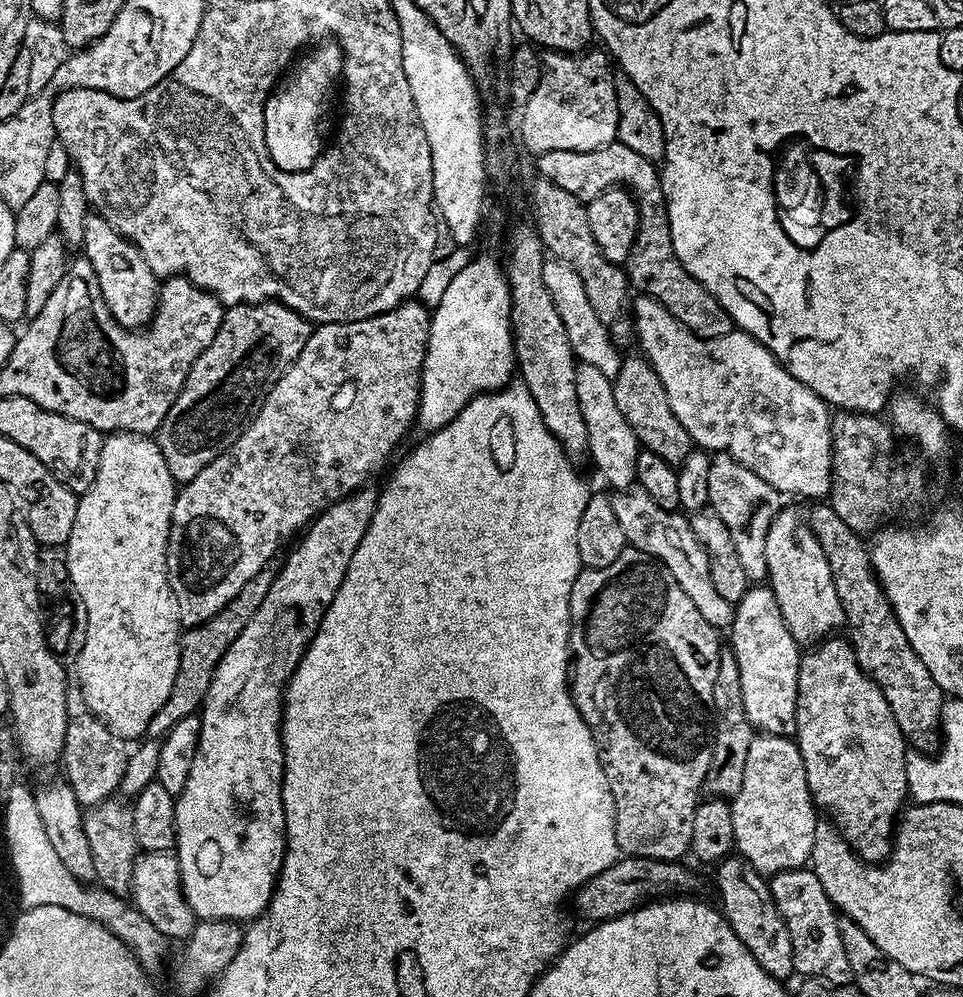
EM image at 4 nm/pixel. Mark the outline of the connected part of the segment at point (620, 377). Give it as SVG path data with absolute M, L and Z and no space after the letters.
M640 354L625 355L620 361L618 374L613 379L612 389L618 402L618 410L626 414L626 422L630 422L641 449L658 454L658 458L662 458L667 464L673 466L683 464L684 459L694 450L693 433L689 432L686 426L682 426L682 422L678 422L670 406L666 386L662 386L662 378L658 378L658 374L647 359Z

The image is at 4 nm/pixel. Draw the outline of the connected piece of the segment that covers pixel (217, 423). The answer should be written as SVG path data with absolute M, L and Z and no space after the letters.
M266 300L263 304L233 304L225 311L222 322L218 326L218 334L200 357L192 363L190 374L160 428L154 434L156 445L162 450L162 458L166 458L166 466L172 479L187 482L194 478L214 462L240 435L248 429L250 422L258 414L262 402L270 394L270 390L286 374L286 370L302 354L302 346L310 339L314 331L312 321L302 318L294 310L276 300Z

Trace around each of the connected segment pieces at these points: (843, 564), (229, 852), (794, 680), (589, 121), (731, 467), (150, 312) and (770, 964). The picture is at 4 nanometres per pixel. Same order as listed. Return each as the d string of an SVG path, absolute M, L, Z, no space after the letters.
M816 502L811 505L810 523L812 533L818 538L830 562L830 574L834 578L834 590L838 590L838 602L844 611L844 624L852 649L856 652L856 665L882 690L890 710L902 730L905 741L915 751L932 754L942 740L940 715L944 710L946 693L930 678L922 658L914 654L906 630L892 609L884 588L876 579L872 569L872 553L867 543L863 544L861 533L850 530L838 514L834 514L831 503Z
M365 486L325 508L307 525L303 535L291 545L292 553L285 558L280 572L278 568L273 575L262 606L254 610L254 618L250 618L246 630L234 638L234 646L230 646L218 662L210 690L198 713L200 733L190 774L186 786L176 797L174 855L180 863L184 897L200 920L251 922L261 916L272 901L284 861L284 743L280 737L284 690L350 570L350 562L370 526L377 503L377 490Z
M752 586L735 605L730 647L742 677L742 704L753 729L770 736L791 737L796 731L796 699L801 649L778 610L771 587Z
M585 50L579 54L549 51L543 57L540 81L534 94L530 94L523 104L521 112L524 113L520 116L518 140L522 148L524 143L526 151L539 154L550 150L598 150L616 140L620 117L616 97L617 81L612 80L612 72L608 69L609 57L603 51L592 51Z
M717 452L712 456L710 466L708 503L715 510L716 516L726 522L726 530L730 530L734 538L738 559L742 562L742 570L746 570L749 581L767 581L766 534L781 508L785 507L786 500L782 493L774 490L770 482L758 478L754 470L742 466L742 462L738 462L733 456L726 452Z
M89 214L82 251L83 259L88 260L90 266L94 266L94 274L98 274L98 290L102 290L102 298L117 322L133 330L151 324L158 303L158 277L152 273L146 258L142 258L137 248L125 236L118 234L104 216Z
M729 854L715 865L716 888L720 891L719 907L724 913L725 920L738 934L738 938L754 954L758 966L766 970L766 974L775 980L787 981L792 971L792 943L790 930L786 930L786 922L772 901L772 891L768 888L768 880L753 864L739 854Z

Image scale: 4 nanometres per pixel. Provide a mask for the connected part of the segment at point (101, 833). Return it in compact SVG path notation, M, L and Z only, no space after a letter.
M113 798L85 807L84 829L90 842L90 855L94 857L95 883L115 896L127 897L132 887L136 857L141 851L138 838L134 838L134 814L123 799Z

